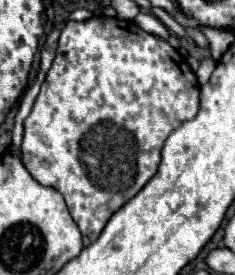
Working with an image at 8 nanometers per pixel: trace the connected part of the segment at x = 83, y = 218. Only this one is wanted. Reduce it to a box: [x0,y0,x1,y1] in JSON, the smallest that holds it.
[21,16,199,242]

